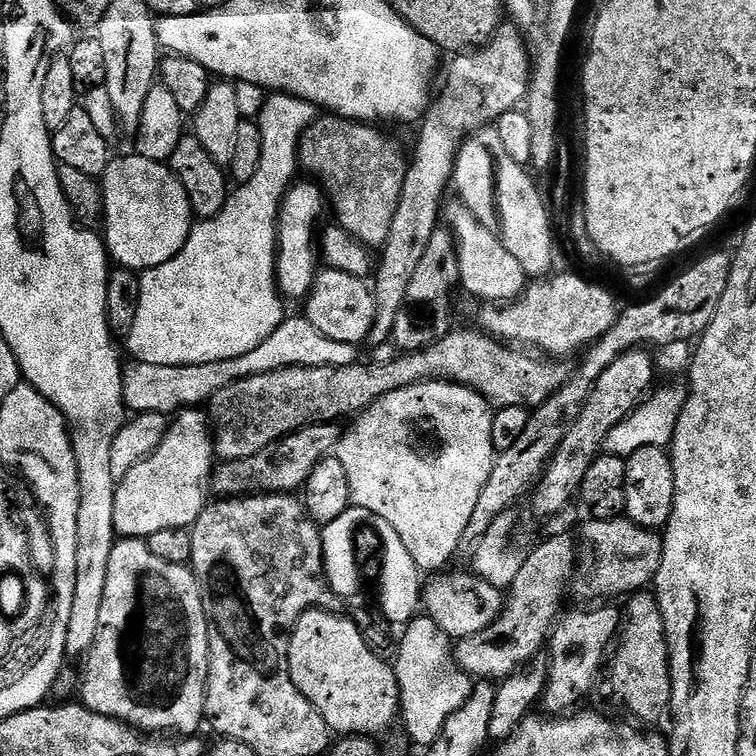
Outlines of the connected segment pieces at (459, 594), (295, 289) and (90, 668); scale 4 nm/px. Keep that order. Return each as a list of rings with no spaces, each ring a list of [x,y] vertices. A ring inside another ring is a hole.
[[[445,571],[443,574],[436,574],[432,580],[423,585],[422,608],[438,626],[438,630],[444,632],[445,637],[453,641],[462,638],[470,638],[493,624],[500,617],[506,603],[506,596],[499,588],[495,588],[490,582],[482,577],[468,572]]]
[[[296,182],[288,189],[288,195],[284,198],[284,203],[280,206],[280,226],[276,233],[276,283],[283,295],[289,301],[303,301],[312,283],[316,280],[318,271],[318,227],[316,228],[316,219],[323,214],[324,208],[326,212],[326,197],[322,191],[321,185],[316,182],[308,182],[312,184],[300,184]]]
[[[140,538],[117,539],[110,554],[110,566],[106,569],[106,594],[102,594],[102,610],[98,610],[98,634],[94,634],[92,648],[86,653],[84,664],[84,685],[80,688],[79,699],[90,710],[118,718],[145,734],[175,734],[177,737],[194,736],[201,731],[200,723],[205,723],[204,695],[208,685],[208,623],[206,610],[202,606],[202,594],[191,567],[183,564],[162,562],[150,554],[147,543]]]

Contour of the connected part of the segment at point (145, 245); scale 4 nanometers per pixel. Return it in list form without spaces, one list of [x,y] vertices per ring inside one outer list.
[[[139,154],[120,156],[109,159],[102,177],[104,193],[104,215],[102,217],[102,239],[108,255],[119,267],[143,274],[149,268],[162,266],[162,262],[170,262],[182,246],[186,246],[186,238],[192,233],[194,213],[190,206],[190,198],[182,186],[182,182],[172,173],[167,163],[142,158]]]

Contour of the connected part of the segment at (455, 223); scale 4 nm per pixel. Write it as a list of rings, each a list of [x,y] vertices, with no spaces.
[[[463,202],[455,203],[449,208],[447,205],[446,224],[456,246],[462,288],[470,295],[477,296],[480,302],[507,302],[516,299],[526,287],[522,266],[506,250],[499,235],[472,213],[471,207]]]

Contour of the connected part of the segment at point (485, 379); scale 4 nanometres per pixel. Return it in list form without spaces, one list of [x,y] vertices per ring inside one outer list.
[[[475,327],[474,329],[459,328],[448,332],[441,340],[426,346],[420,352],[398,354],[390,362],[381,364],[357,362],[346,366],[290,366],[270,370],[266,374],[254,374],[250,378],[242,378],[226,386],[226,390],[218,390],[218,394],[214,394],[206,405],[215,455],[221,461],[245,460],[258,454],[258,450],[277,444],[284,436],[297,432],[300,428],[311,424],[344,422],[344,419],[347,421],[365,412],[371,404],[378,402],[378,398],[402,390],[406,386],[421,384],[423,380],[450,380],[454,384],[465,384],[466,387],[474,389],[478,395],[488,401],[493,409],[522,406],[531,410],[549,400],[569,378],[569,369],[564,369],[560,365],[563,363],[555,359],[529,354]]]

